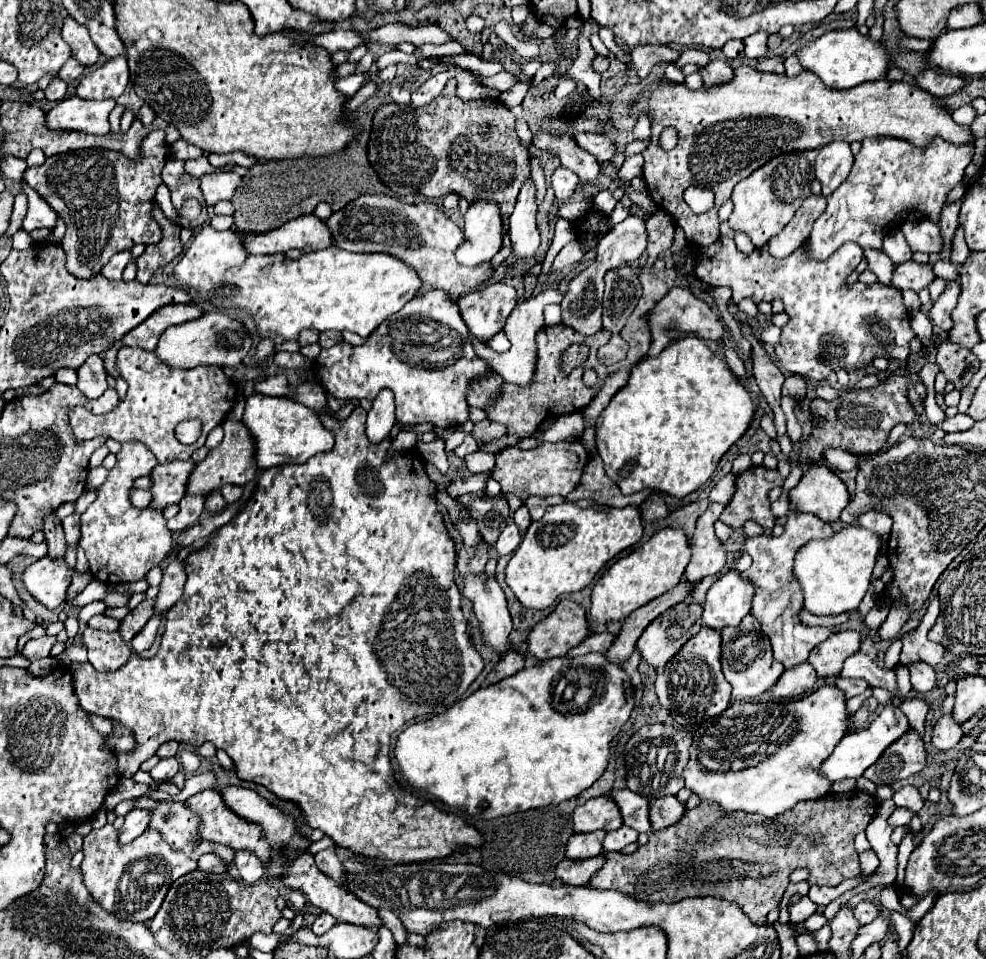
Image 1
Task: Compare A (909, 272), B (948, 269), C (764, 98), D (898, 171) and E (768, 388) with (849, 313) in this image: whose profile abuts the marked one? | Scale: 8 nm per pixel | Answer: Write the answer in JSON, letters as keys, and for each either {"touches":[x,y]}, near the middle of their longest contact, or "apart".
{"A":{"touches":[896,288]},"B":"apart","C":{"touches":[708,245]},"D":{"touches":[833,251]},"E":{"touches":[777,362]}}

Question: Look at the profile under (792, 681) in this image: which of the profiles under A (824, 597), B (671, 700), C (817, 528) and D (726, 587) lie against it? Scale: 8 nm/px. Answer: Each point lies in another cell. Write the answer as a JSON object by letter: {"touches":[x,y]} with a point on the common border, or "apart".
{"A":"apart","B":"apart","C":{"touches":[796,664]},"D":"apart"}

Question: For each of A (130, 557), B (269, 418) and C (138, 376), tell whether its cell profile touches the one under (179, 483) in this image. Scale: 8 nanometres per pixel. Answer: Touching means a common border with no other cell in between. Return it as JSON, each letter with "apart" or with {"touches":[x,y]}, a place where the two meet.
{"A":{"touches":[155,507]},"B":"apart","C":{"touches":[173,461]}}

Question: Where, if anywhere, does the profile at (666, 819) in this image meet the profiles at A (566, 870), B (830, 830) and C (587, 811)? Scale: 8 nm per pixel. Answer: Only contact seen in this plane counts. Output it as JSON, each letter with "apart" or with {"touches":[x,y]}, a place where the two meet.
{"A":"apart","B":{"touches":[670,824]},"C":"apart"}

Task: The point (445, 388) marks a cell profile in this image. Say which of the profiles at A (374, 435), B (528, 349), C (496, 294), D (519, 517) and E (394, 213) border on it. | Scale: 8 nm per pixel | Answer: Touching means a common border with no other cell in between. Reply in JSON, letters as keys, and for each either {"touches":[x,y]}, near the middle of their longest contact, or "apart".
{"A":{"touches":[393,398]},"B":{"touches":[474,348]},"C":{"touches":[461,315]},"D":"apart","E":{"touches":[438,289]}}

